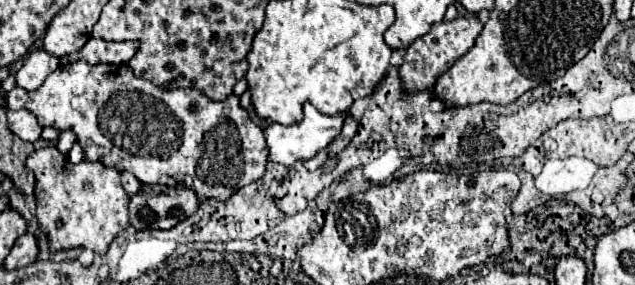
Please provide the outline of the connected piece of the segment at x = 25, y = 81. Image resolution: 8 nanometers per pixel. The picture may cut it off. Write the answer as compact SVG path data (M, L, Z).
M44 49L34 51L34 53L30 53L26 57L22 69L16 73L16 85L22 87L22 89L28 89L28 91L34 91L58 67L60 67L60 59L58 57L46 53Z

